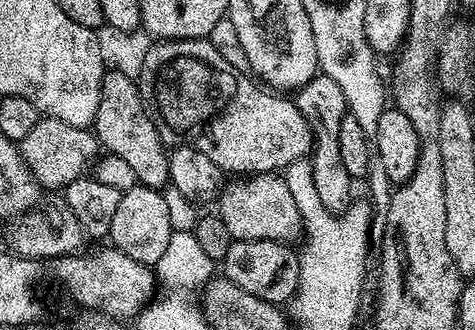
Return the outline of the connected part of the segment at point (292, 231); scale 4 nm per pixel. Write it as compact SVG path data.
M277 173L256 174L253 180L242 184L228 183L216 198L216 213L229 229L234 240L270 239L272 241L294 242L303 233L303 222L289 184Z

